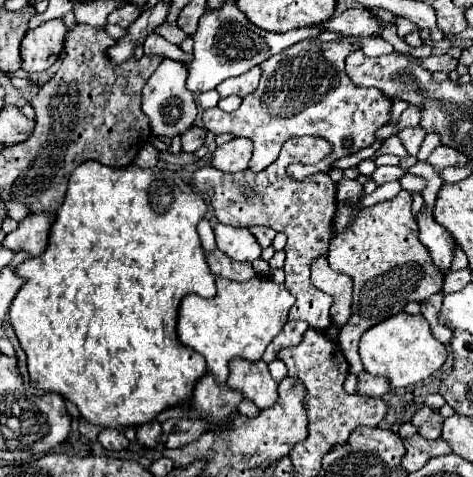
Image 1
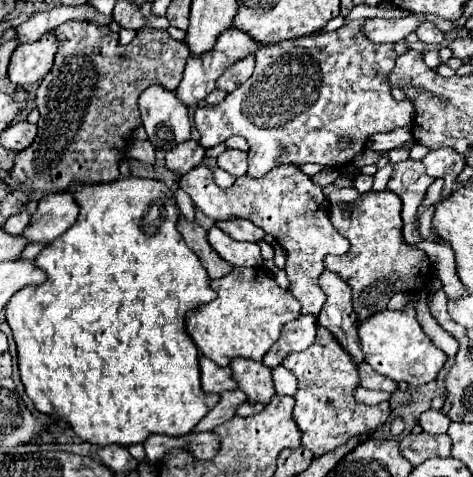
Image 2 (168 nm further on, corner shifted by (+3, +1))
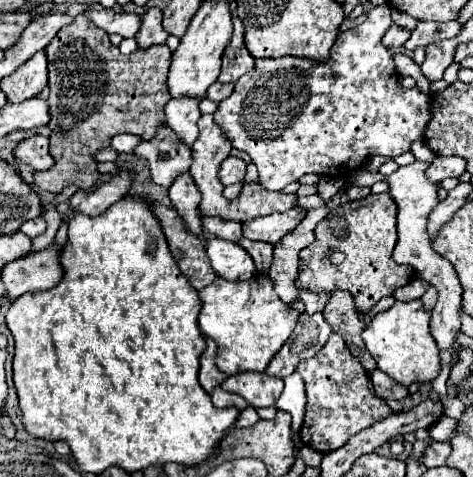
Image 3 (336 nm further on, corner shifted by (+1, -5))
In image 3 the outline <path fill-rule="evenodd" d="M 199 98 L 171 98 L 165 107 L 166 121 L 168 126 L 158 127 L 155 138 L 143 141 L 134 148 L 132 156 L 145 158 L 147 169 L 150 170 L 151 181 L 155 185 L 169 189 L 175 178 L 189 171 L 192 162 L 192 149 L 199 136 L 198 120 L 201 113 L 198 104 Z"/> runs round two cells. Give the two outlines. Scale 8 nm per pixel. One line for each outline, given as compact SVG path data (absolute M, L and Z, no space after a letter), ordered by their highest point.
M171 98L165 107L168 127L176 133L179 141L186 146L193 146L199 136L198 120L201 113L199 98Z
M161 126L155 138L140 142L134 148L132 156L145 158L151 181L163 189L169 189L175 178L189 171L192 149L179 141L170 127Z

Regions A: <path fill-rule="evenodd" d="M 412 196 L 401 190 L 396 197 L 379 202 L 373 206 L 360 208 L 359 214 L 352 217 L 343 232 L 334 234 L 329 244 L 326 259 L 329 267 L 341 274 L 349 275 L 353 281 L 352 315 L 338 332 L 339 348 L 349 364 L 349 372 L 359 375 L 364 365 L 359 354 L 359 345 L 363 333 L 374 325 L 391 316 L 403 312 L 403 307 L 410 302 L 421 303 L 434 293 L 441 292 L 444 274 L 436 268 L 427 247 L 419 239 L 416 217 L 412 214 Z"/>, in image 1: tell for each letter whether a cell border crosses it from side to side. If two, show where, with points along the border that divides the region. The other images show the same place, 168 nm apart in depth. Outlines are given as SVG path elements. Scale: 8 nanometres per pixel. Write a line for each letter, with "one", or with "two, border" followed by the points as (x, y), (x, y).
A: one

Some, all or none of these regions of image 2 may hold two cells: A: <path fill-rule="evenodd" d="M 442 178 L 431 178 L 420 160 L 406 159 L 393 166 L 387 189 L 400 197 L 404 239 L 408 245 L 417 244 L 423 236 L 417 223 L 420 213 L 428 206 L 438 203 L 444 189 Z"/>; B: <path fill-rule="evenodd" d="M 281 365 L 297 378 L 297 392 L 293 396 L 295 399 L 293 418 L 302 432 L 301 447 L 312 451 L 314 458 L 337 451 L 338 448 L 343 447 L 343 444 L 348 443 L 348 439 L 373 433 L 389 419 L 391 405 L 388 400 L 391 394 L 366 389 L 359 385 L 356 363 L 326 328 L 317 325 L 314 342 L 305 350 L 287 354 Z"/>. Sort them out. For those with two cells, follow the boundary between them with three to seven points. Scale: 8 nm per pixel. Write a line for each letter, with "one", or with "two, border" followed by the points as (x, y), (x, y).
A: two, border (434, 179), (425, 190), (424, 197), (418, 206), (419, 213)
B: two, border (358, 384), (352, 392), (353, 397), (358, 402), (373, 405), (387, 401)

